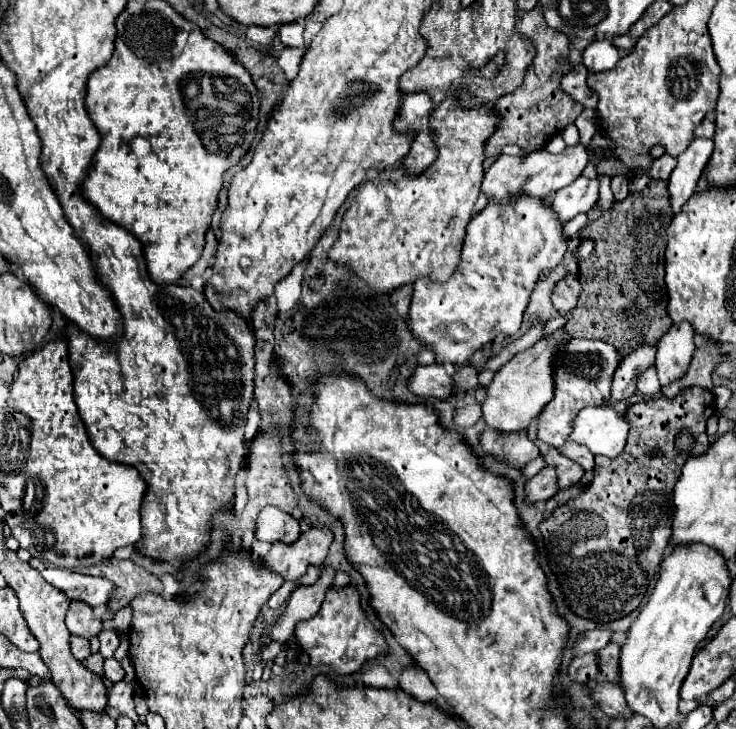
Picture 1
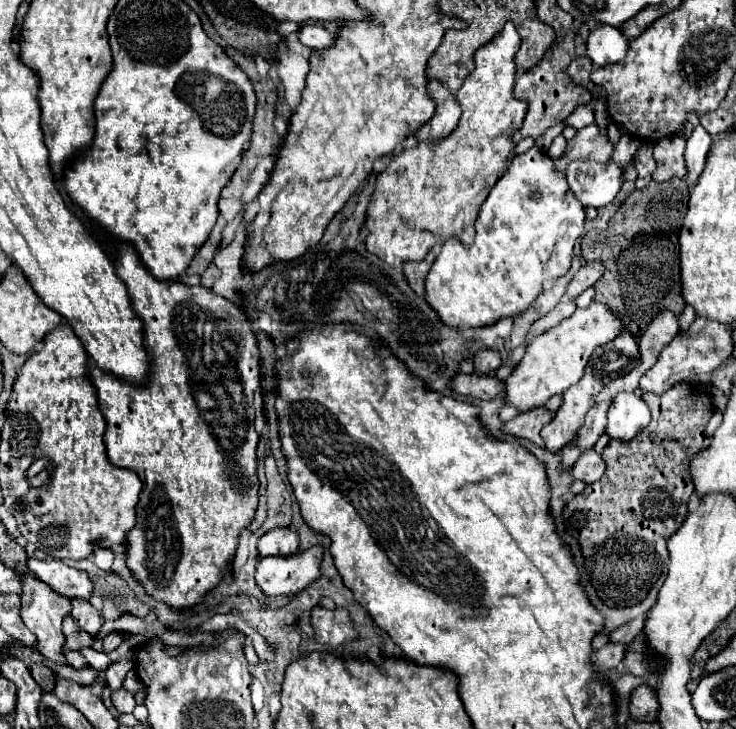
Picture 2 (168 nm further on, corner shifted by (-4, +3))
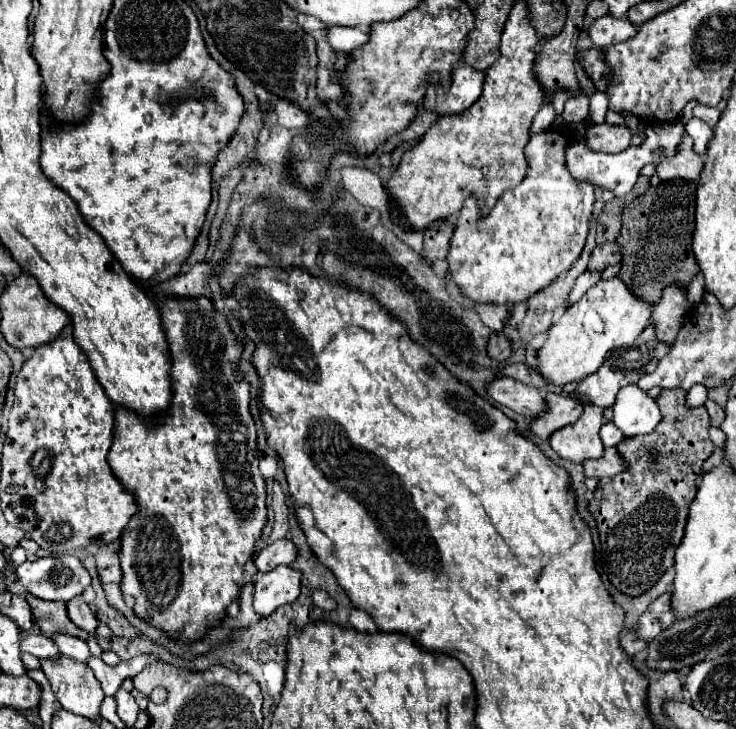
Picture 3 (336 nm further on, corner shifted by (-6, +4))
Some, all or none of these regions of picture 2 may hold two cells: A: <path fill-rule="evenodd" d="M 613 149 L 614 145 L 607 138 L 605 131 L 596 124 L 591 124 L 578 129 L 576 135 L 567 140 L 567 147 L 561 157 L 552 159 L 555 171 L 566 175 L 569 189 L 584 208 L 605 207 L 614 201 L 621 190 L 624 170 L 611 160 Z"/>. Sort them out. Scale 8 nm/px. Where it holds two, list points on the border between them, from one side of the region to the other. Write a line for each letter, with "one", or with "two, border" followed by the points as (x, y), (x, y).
A: two, border (610, 160), (597, 162), (592, 159), (574, 159), (565, 169), (566, 174)

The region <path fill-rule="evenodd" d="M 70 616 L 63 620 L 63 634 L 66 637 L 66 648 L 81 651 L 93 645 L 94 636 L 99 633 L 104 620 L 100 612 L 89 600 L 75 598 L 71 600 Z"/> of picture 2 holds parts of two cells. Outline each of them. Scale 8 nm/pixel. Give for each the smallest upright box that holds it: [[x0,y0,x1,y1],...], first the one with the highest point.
[[70,598,104,636],[63,616,94,651]]

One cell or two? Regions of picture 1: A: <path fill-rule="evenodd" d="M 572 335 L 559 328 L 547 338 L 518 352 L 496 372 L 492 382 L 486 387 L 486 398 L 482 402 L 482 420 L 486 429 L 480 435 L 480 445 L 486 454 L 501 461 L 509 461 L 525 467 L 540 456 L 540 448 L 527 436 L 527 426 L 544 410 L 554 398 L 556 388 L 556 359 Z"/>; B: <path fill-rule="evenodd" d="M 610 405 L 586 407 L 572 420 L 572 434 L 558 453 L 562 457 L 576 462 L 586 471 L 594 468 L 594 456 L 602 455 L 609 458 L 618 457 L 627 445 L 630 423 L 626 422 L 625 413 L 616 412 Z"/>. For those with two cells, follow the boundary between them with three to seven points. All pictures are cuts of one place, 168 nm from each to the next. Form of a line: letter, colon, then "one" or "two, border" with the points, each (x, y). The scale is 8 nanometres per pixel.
A: two, border (486, 427), (500, 431), (526, 429)
B: two, border (568, 439), (584, 445), (594, 455)

